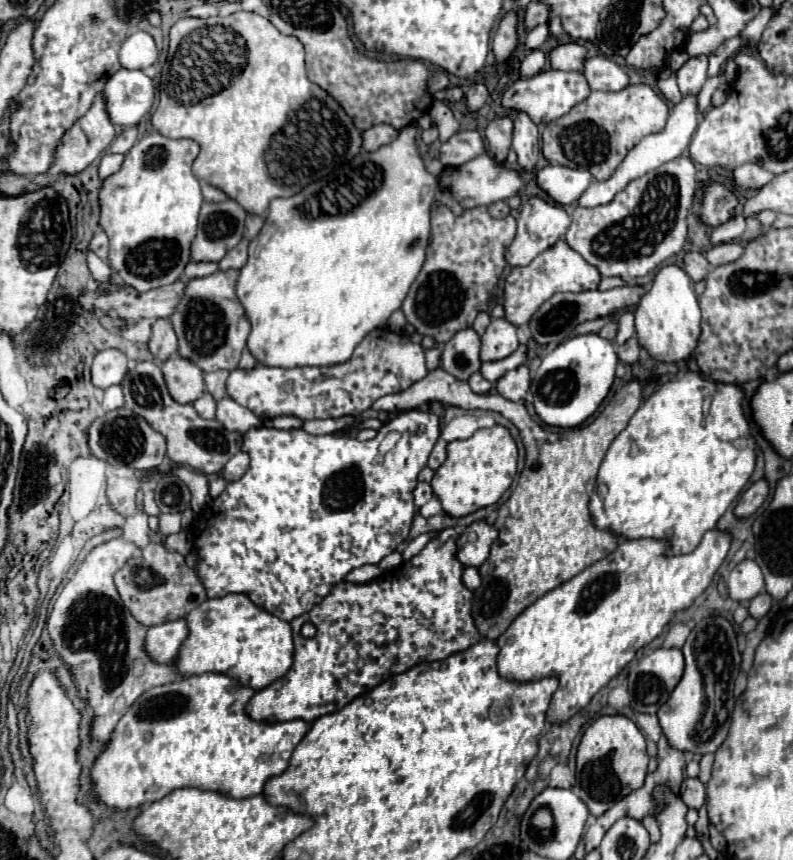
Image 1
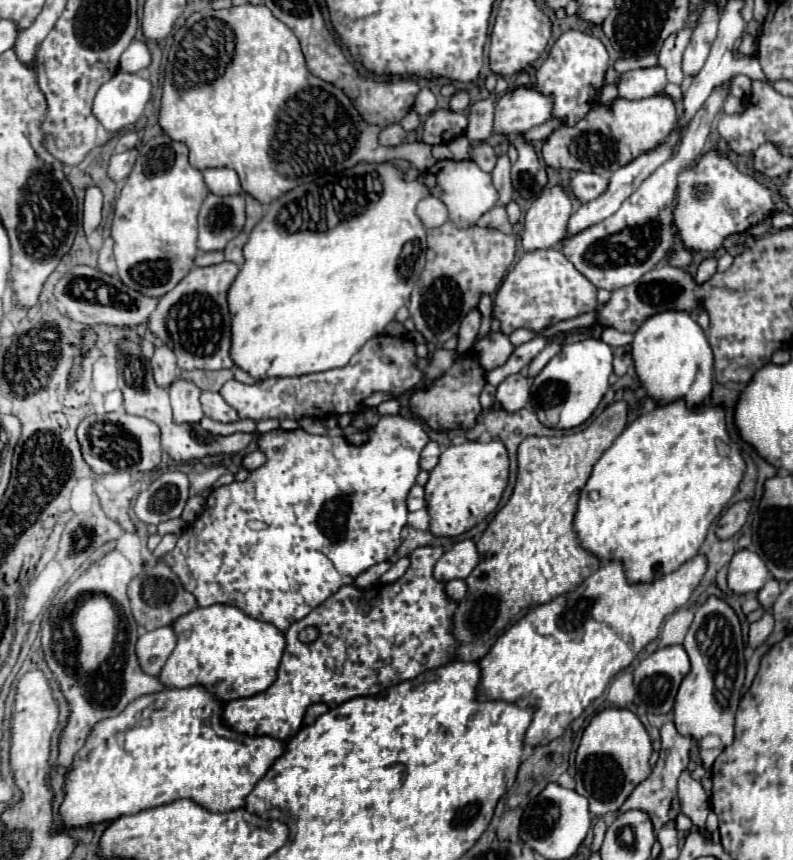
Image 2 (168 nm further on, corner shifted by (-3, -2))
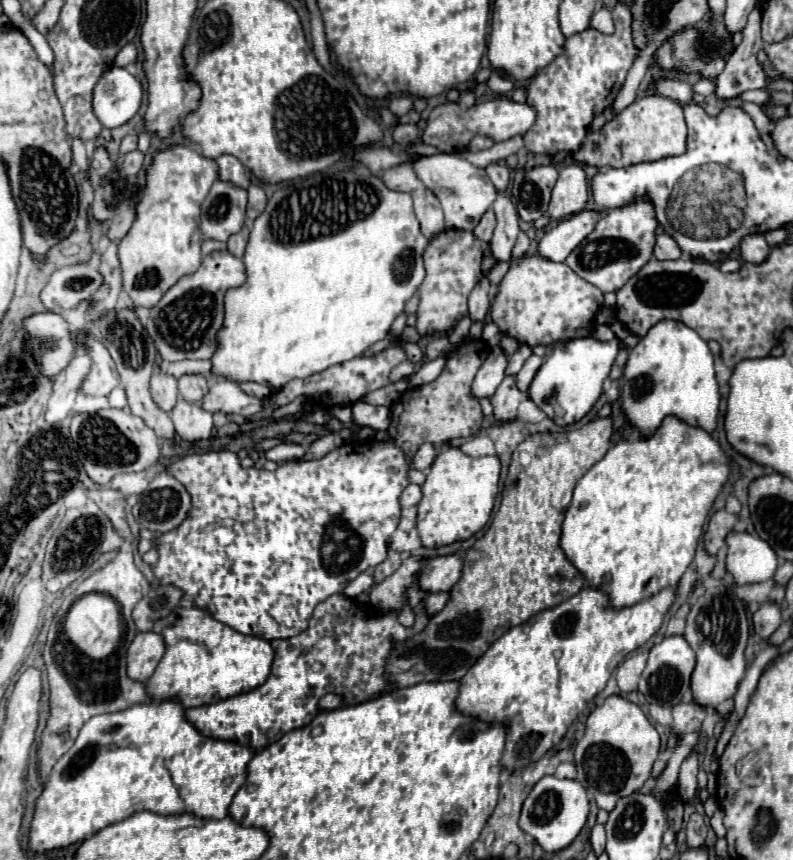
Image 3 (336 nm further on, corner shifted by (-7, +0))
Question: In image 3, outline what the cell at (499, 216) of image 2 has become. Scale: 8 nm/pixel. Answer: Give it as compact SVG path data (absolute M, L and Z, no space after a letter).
M488 210L488 212L482 216L482 220L478 222L478 226L476 226L472 232L474 232L474 236L476 236L478 240L490 242L492 232L494 232L494 226L496 226L496 216L494 216L492 210Z

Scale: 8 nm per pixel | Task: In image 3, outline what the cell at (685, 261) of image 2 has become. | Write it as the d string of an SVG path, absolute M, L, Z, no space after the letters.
M664 232L656 234L656 244L654 244L654 258L656 260L676 260L682 256L678 244Z

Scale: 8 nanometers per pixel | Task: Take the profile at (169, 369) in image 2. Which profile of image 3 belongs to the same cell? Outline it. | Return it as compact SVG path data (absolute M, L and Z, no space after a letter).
M156 368L152 374L152 380L150 380L150 392L152 392L156 406L164 412L170 412L178 400L176 378L172 378L172 376L168 376Z

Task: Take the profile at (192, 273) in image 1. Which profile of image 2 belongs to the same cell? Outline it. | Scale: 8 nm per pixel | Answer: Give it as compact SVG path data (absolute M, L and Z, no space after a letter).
M200 252L194 258L196 266L214 266L214 264L220 264L220 262L224 262L224 254L222 252Z

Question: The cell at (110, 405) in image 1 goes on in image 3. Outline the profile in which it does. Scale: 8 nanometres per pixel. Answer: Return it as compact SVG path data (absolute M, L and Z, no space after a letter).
M122 386L114 388L114 390L110 392L108 400L110 400L110 406L112 406L112 408L126 408L126 394L124 394L124 388L122 388Z

